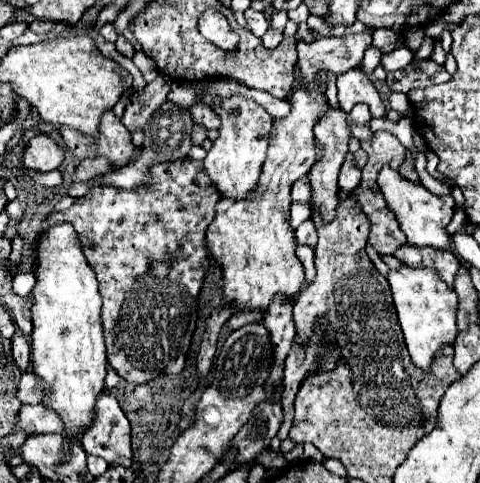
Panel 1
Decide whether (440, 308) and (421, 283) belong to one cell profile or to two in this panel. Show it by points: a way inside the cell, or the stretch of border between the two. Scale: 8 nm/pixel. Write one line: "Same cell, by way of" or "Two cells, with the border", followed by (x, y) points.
Same cell, by way of (429, 294)

